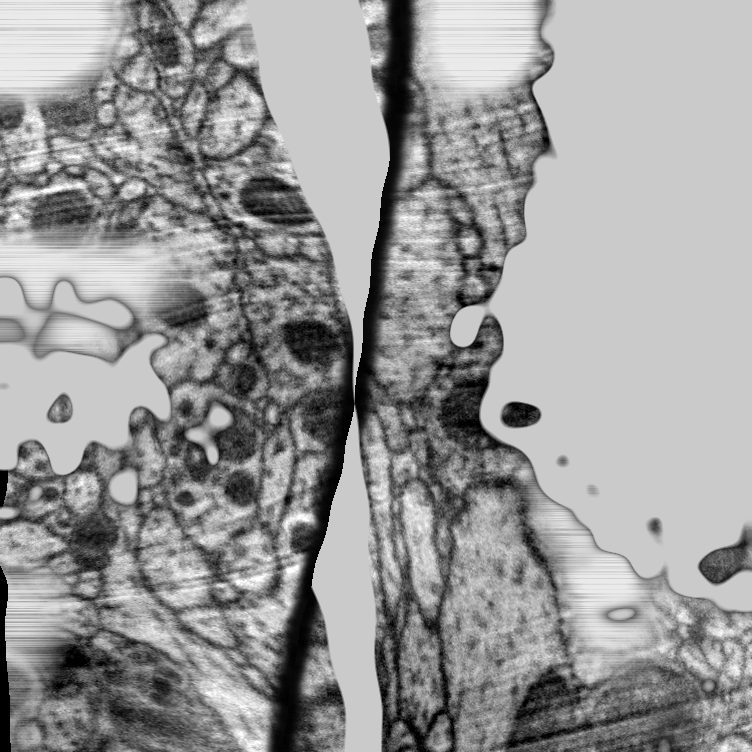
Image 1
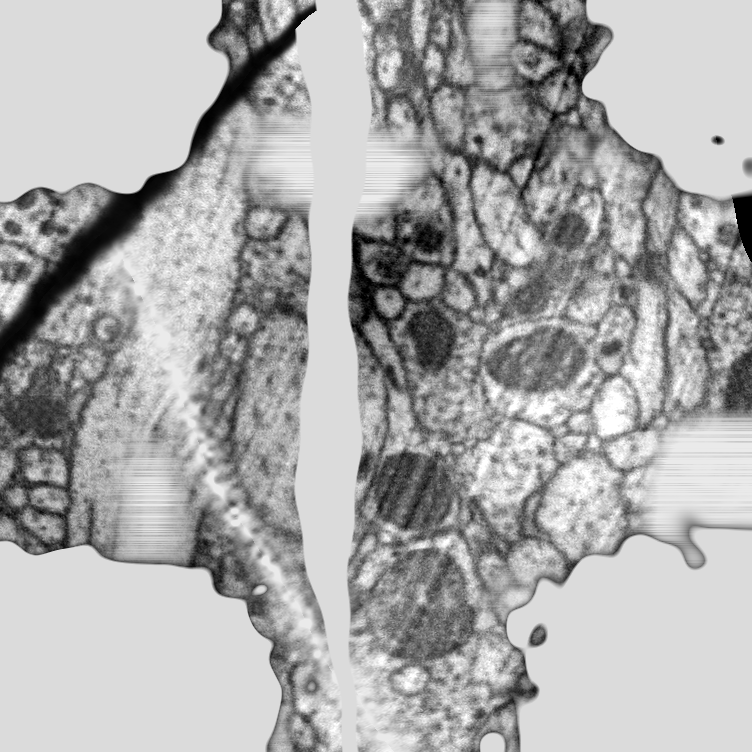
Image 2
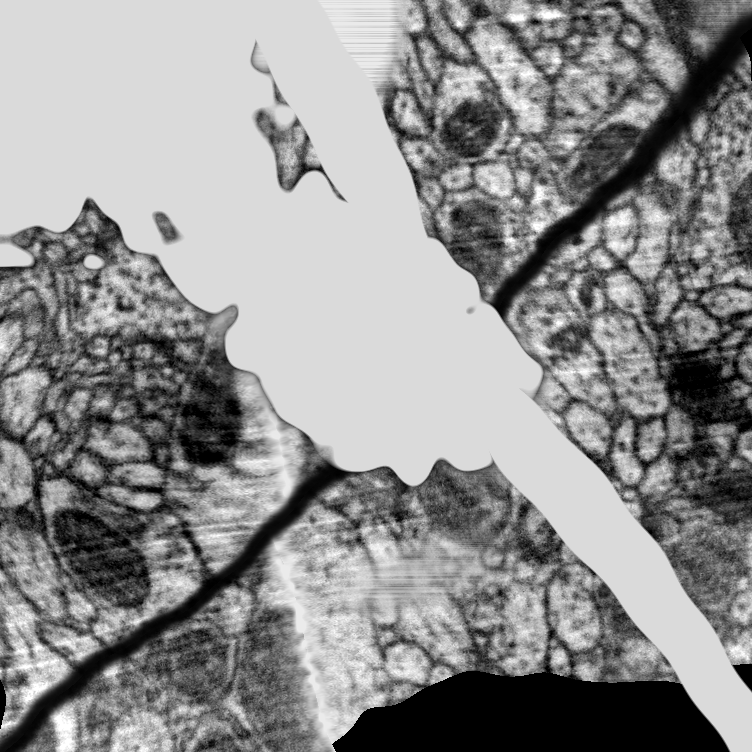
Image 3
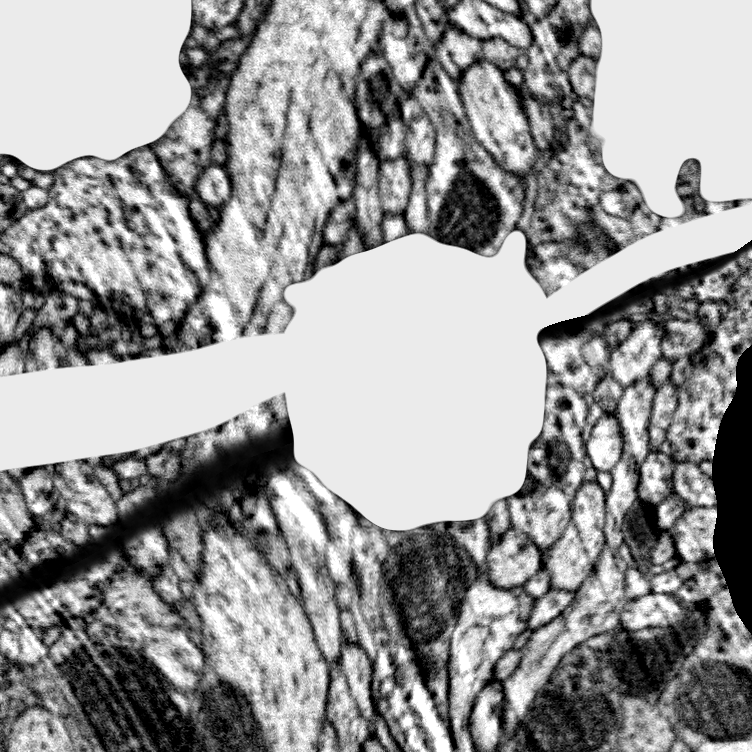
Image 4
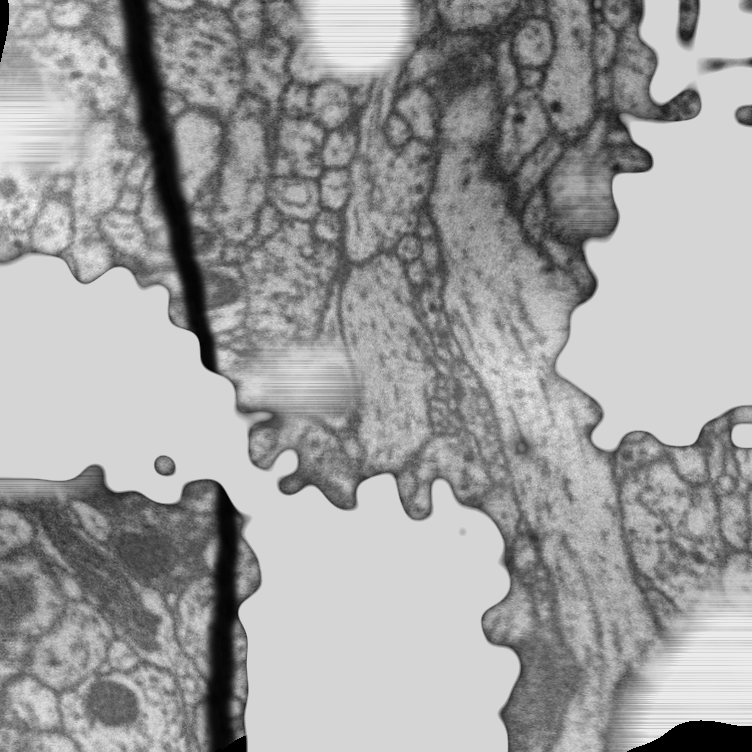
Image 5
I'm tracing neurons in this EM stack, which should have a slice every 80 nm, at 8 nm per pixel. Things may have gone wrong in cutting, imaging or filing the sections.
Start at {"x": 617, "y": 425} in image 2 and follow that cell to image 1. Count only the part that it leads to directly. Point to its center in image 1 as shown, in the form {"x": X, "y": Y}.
{"x": 40, "y": 227}

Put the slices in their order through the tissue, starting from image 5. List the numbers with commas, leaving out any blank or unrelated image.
5, 2, 3, 4, 1

